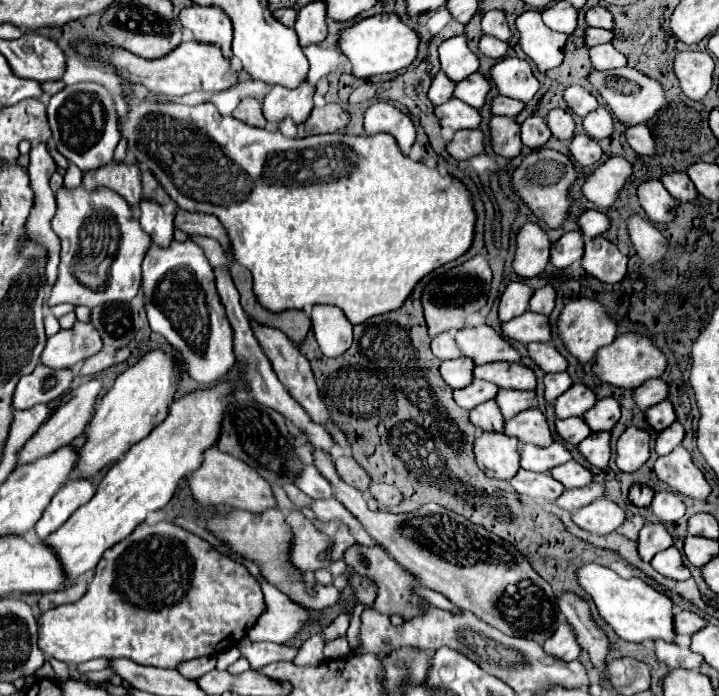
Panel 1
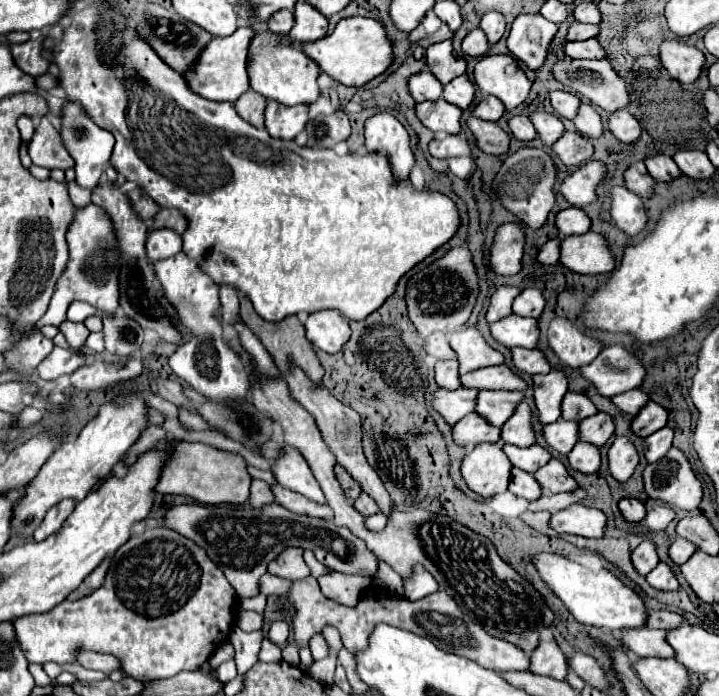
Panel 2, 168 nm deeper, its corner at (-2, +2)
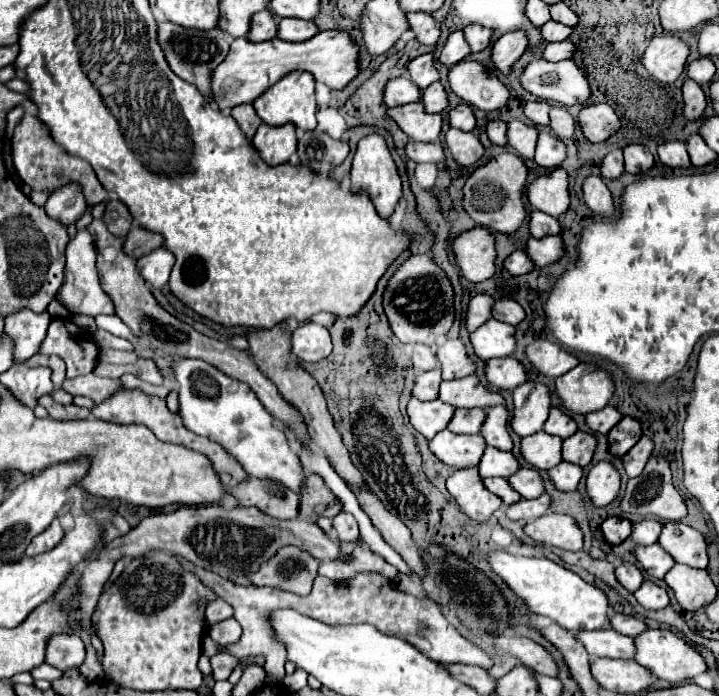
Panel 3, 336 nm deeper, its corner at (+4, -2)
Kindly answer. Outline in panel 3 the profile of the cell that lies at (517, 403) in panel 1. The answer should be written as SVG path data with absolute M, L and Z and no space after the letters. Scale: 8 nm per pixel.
M470 408L470 410L454 410L452 420L448 422L448 430L454 434L480 434L480 426L486 418L486 410Z

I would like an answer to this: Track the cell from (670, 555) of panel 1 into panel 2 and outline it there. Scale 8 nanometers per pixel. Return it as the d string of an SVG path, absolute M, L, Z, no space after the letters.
M660 562L648 576L646 576L648 584L658 588L658 590L678 590L680 584L676 580L676 574L674 570L666 564L666 562Z

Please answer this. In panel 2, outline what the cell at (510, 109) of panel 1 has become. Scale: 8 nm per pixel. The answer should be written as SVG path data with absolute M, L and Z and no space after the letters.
M484 96L482 102L474 108L474 116L482 118L482 120L492 120L492 122L500 120L504 116L504 112L506 112L504 104L494 96Z

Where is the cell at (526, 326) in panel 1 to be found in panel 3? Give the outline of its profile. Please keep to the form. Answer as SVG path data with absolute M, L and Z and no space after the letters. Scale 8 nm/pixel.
M488 320L476 332L470 334L474 354L482 360L510 356L514 352L514 326Z

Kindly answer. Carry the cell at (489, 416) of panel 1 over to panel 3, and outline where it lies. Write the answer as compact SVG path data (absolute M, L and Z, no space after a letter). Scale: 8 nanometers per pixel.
M442 430L428 442L430 452L452 468L470 468L480 462L486 442L480 434L476 436L458 436L448 430Z

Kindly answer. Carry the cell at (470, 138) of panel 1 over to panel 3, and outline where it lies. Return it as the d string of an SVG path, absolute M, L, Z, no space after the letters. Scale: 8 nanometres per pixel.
M408 142L404 146L404 152L406 152L406 158L408 160L414 160L414 162L442 162L444 160L444 150L438 142L430 142L430 144L424 144L424 142Z

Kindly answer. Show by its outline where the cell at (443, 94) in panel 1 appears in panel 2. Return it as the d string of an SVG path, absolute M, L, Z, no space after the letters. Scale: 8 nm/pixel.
M424 70L410 78L408 88L416 102L424 102L424 100L438 100L442 96L444 86L430 70Z

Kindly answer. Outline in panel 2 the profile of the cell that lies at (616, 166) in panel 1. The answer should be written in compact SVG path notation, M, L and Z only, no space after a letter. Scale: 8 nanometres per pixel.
M586 162L562 182L560 194L578 208L592 204L598 198L596 188L606 180L606 174L608 166L604 162Z

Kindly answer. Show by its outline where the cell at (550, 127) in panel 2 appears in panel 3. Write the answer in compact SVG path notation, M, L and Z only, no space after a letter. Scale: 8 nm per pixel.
M510 120L508 122L508 146L522 160L532 160L534 158L536 138L538 138L538 130L534 126L528 126L520 120Z

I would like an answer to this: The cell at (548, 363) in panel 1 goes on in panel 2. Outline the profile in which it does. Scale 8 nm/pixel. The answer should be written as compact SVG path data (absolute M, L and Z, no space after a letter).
M512 348L514 366L528 374L546 374L550 372L550 362L542 350L528 350L528 348Z

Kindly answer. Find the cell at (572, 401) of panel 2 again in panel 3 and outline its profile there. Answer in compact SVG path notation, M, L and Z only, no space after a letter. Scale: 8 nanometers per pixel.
M552 408L544 424L544 432L552 436L560 436L564 440L576 432L576 422L568 414L564 414L560 408Z

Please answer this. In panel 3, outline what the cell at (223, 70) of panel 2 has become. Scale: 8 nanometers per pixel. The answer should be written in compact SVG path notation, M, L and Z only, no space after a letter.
M340 30L318 32L306 42L284 42L280 38L272 38L266 42L250 42L246 38L236 38L230 46L226 60L214 68L212 72L212 92L214 102L220 110L234 108L244 102L254 102L260 94L264 94L276 80L284 78L288 72L306 70L314 76L316 82L324 82L332 90L344 88L358 74L356 62L358 46L348 38L348 34Z

